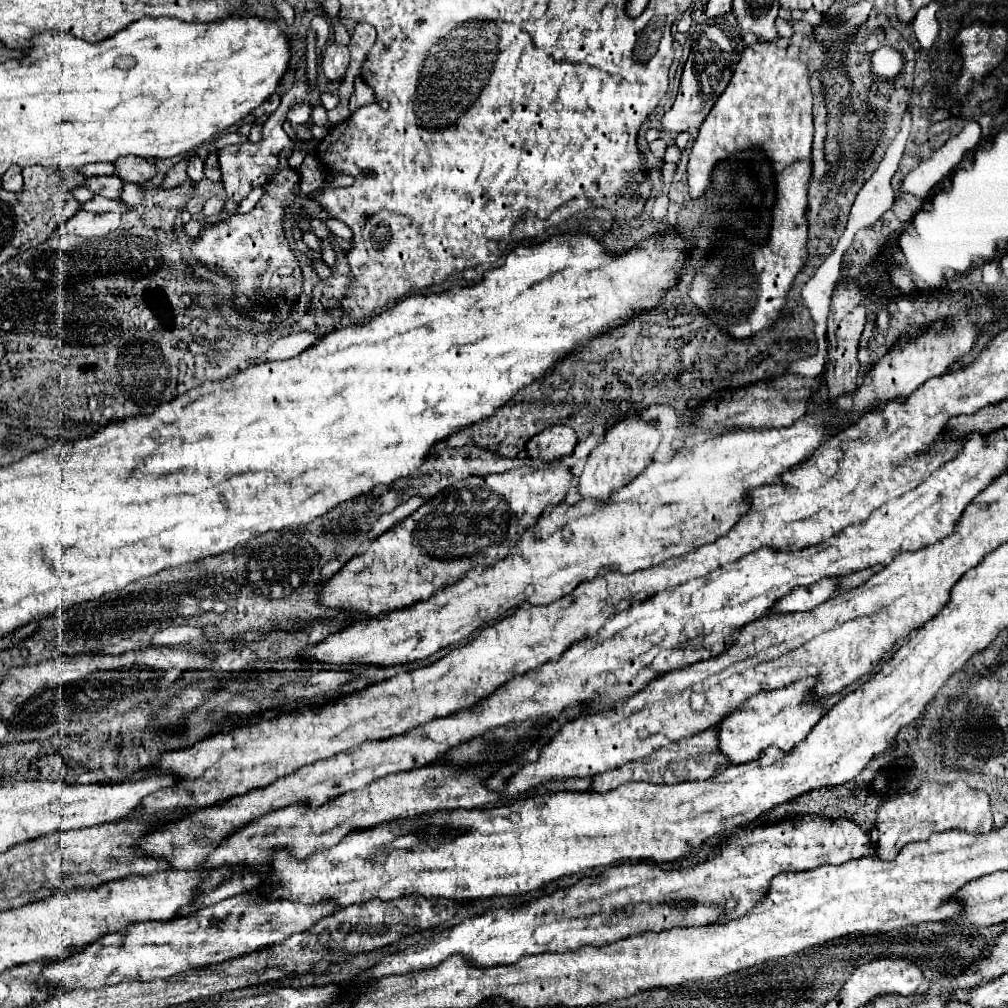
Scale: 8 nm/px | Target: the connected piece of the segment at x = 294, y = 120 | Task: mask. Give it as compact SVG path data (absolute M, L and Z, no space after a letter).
M298 105L298 107L292 107L288 111L288 117L286 117L292 125L304 125L310 121L310 107L308 105Z

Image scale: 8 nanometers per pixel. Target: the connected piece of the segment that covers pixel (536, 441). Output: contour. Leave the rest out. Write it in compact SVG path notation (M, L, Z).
M552 425L552 427L546 427L542 433L534 435L528 441L526 451L534 459L550 463L550 461L556 461L558 457L570 455L574 451L576 443L578 443L578 437L572 427Z

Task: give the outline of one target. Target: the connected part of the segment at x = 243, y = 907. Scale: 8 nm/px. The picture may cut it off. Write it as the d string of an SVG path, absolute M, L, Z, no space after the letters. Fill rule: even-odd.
M238 895L204 907L198 913L165 922L133 923L118 933L97 939L82 951L82 955L72 955L66 961L42 967L36 981L46 987L62 989L102 989L128 979L164 981L200 965L222 963L260 947L280 943L292 933L308 931L316 921L334 913L334 907L326 907L326 903L318 907L302 907L302 903L266 903L266 907L254 907L254 903L250 903L252 897L254 895ZM212 919L218 919L218 923L212 923Z

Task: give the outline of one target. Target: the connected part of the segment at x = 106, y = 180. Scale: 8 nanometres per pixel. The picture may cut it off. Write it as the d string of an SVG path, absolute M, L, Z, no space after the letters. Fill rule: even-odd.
M106 175L106 177L90 177L84 183L92 193L102 195L106 199L118 199L122 195L124 181L118 175Z

